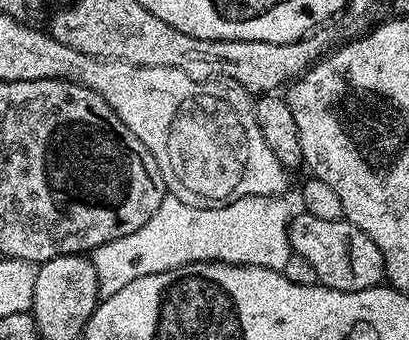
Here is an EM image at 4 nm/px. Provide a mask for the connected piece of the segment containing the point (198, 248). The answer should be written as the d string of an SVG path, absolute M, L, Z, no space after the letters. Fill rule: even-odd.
M166 194L151 221L127 237L107 241L91 253L97 289L102 296L114 295L131 281L151 273L163 273L188 263L234 263L255 265L284 272L291 254L289 220L291 210L276 195L243 197L225 207L192 207Z

